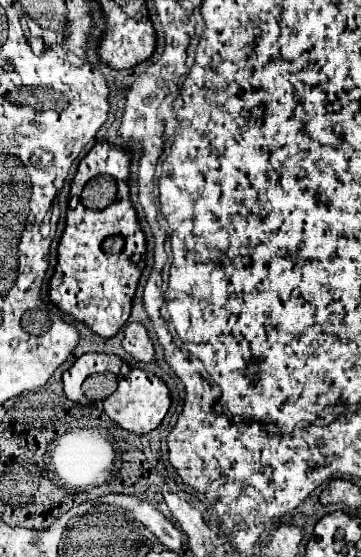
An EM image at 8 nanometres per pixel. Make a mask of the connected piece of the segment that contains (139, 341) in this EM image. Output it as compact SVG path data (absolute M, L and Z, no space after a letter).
M130 323L124 331L124 349L140 363L150 363L154 359L154 345L148 329L142 323Z

